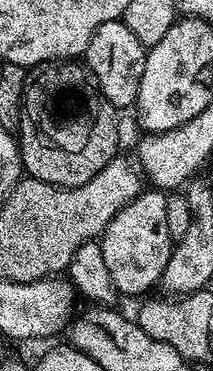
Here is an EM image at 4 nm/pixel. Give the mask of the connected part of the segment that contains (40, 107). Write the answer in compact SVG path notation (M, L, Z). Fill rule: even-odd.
M81 61L41 62L39 66L29 67L26 87L22 89L22 111L16 131L23 171L31 178L57 186L88 184L96 172L119 157L118 118L114 114L117 114L116 108L99 92L89 69Z

